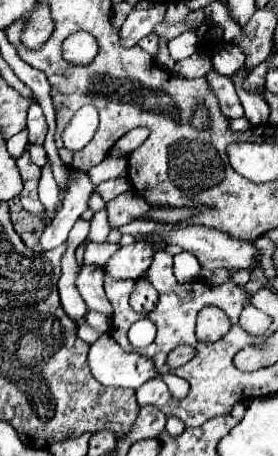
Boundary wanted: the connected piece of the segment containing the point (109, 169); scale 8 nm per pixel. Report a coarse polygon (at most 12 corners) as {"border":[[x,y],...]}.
{"border":[[108,155],[88,171],[92,183],[127,175],[128,160]]}

